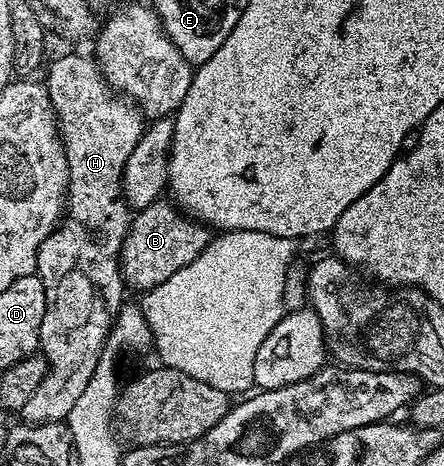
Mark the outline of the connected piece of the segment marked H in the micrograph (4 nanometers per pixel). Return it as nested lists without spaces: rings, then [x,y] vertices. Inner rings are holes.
[[[68,53],[47,66],[44,86],[56,113],[60,137],[64,141],[68,164],[68,195],[66,212],[56,229],[42,243],[36,260],[35,276],[42,279],[46,295],[46,311],[42,315],[39,352],[48,361],[48,374],[38,391],[26,399],[18,413],[29,425],[63,422],[70,415],[74,403],[82,397],[86,385],[98,367],[104,344],[115,323],[121,305],[125,304],[126,286],[120,263],[120,253],[128,228],[132,225],[133,210],[124,199],[124,168],[130,151],[138,147],[146,128],[143,110],[131,98],[117,92],[105,79],[99,65],[91,56]]]

